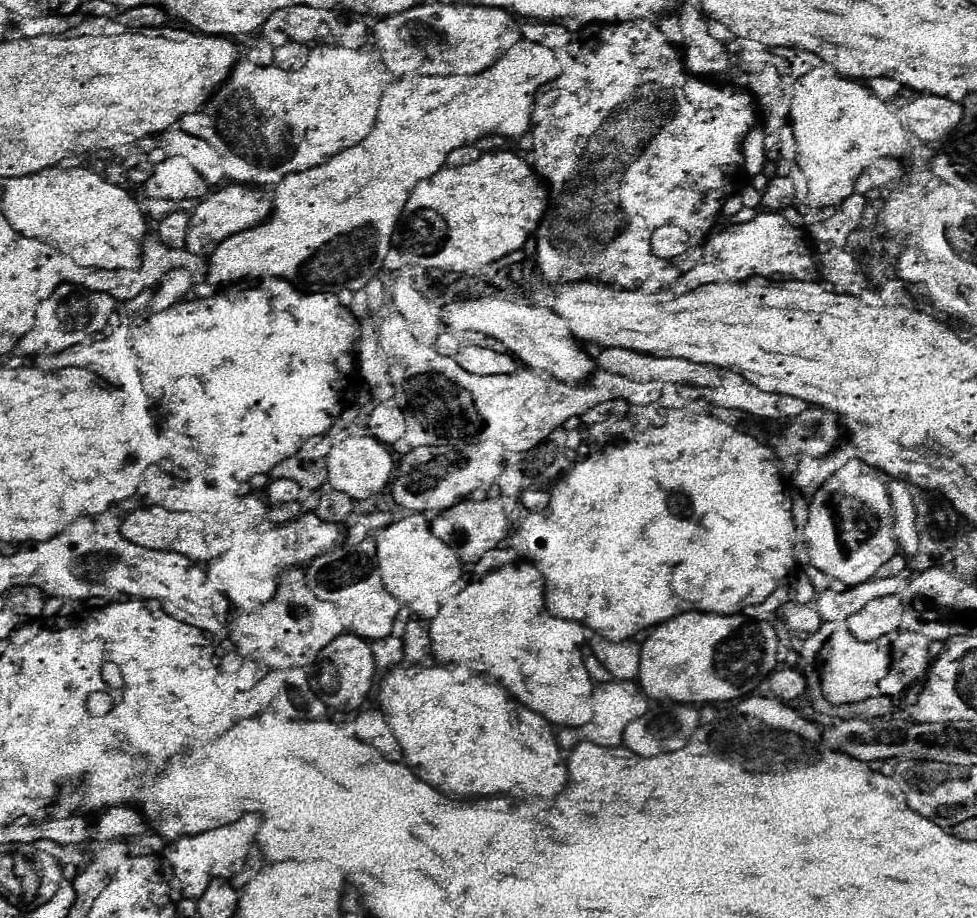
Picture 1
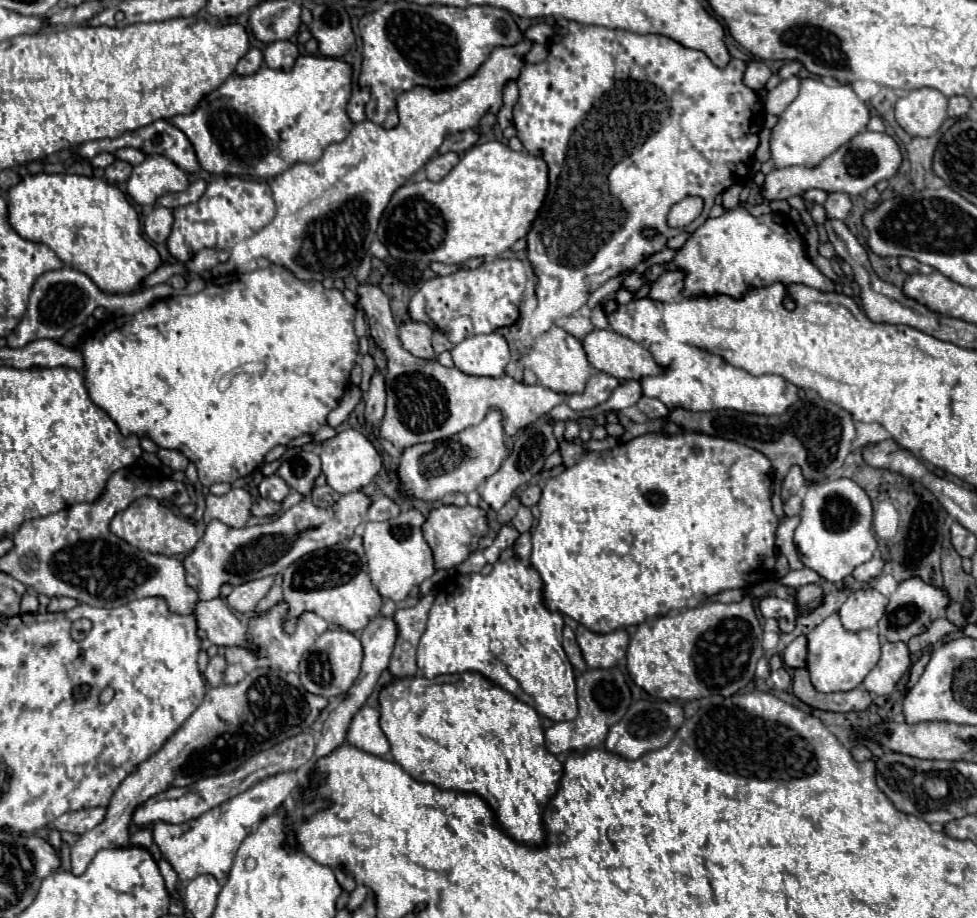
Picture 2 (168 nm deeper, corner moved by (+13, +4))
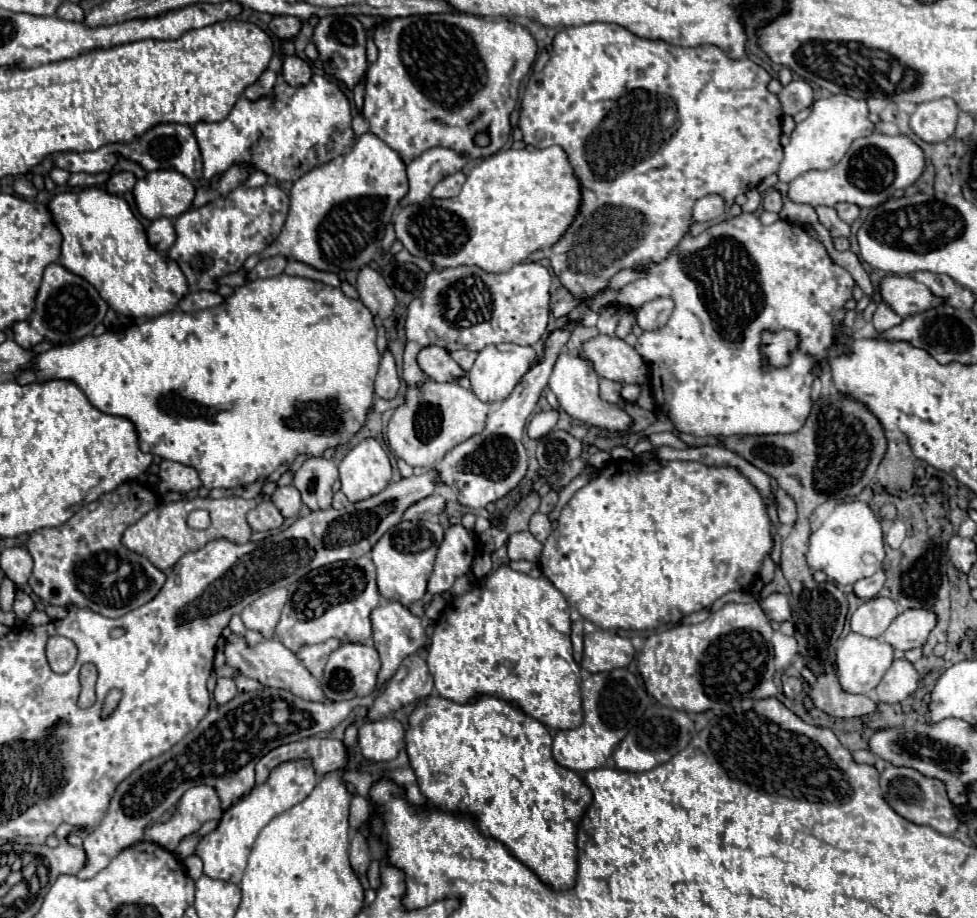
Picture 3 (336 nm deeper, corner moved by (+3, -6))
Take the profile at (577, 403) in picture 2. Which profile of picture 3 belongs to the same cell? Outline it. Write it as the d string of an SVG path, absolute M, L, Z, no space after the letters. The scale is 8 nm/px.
M601 379L599 385L601 385L601 393L599 393L599 395L603 397L603 401L607 401L607 403L619 403L619 399L621 399L619 391L621 391L621 387L623 387L621 383Z

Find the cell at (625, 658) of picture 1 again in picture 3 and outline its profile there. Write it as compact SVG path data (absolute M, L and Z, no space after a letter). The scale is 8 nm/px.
M601 629L585 635L585 651L581 667L585 667L589 673L627 667L633 659L635 647L631 645L629 639Z

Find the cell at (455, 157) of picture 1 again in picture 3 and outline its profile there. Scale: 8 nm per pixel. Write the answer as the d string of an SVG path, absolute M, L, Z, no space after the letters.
M459 171L459 173L453 173L453 175L441 179L441 181L435 185L435 189L433 189L431 195L433 195L433 197L441 197L441 199L445 199L445 197L455 197L455 195L459 195L459 189L461 189L463 181L465 181L465 175L463 175L461 171Z

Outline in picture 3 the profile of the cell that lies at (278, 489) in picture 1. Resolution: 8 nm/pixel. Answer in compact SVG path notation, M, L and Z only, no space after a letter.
M293 485L277 487L275 493L271 495L271 501L281 511L283 517L297 517L299 515L301 497L299 497L299 491Z

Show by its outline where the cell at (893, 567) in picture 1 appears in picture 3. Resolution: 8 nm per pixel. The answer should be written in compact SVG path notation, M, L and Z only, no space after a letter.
M879 569L875 575L857 581L857 583L853 585L853 593L855 593L857 597L861 597L861 599L873 599L873 597L881 591L883 585L885 585L885 571Z

